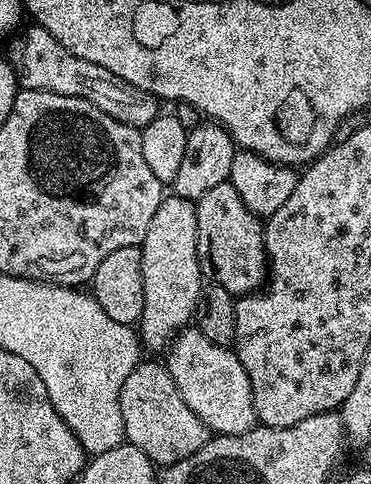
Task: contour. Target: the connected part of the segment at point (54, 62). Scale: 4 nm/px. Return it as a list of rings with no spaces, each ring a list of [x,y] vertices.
[[[34,24],[28,25],[27,39],[23,42],[23,74],[21,70],[21,86],[24,90],[40,90],[41,92],[57,92],[61,96],[77,96],[89,100],[89,104],[93,104],[97,108],[101,108],[101,112],[105,112],[109,116],[113,116],[113,120],[121,120],[125,124],[136,128],[148,126],[152,120],[161,112],[160,99],[146,94],[140,90],[133,90],[130,86],[111,77],[109,72],[105,72],[105,68],[101,68],[97,64],[89,64],[85,60],[81,60],[77,56],[73,56],[73,52],[69,52],[61,44],[57,44],[57,40],[53,40],[53,36],[49,36],[49,32],[45,32],[45,28]]]

